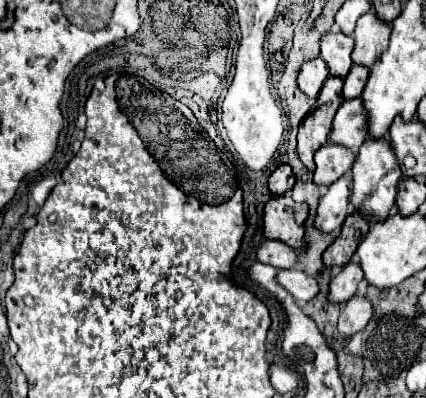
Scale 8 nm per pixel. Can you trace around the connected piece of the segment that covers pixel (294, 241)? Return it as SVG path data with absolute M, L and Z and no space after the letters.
M290 195L272 197L264 207L264 237L282 241L292 249L302 251L306 219L306 203L296 203Z

